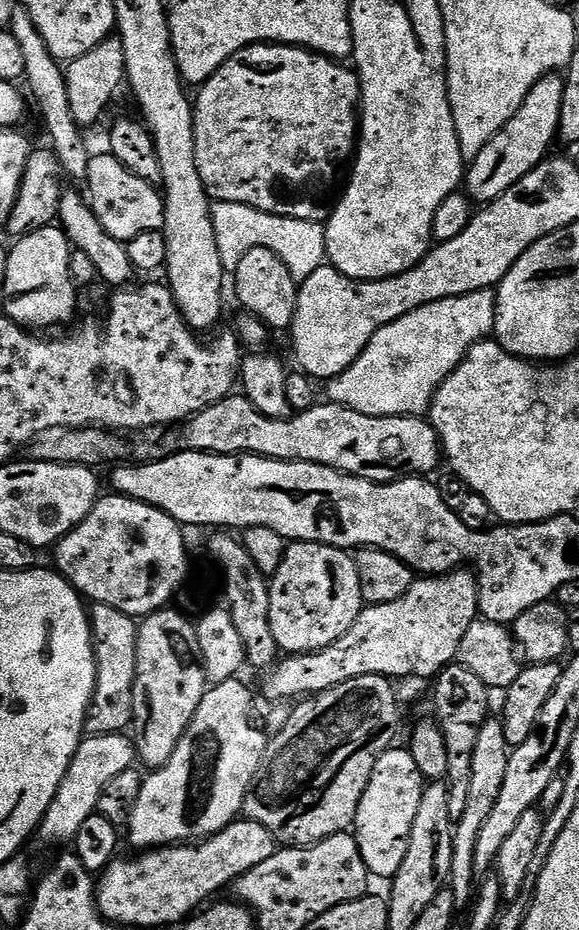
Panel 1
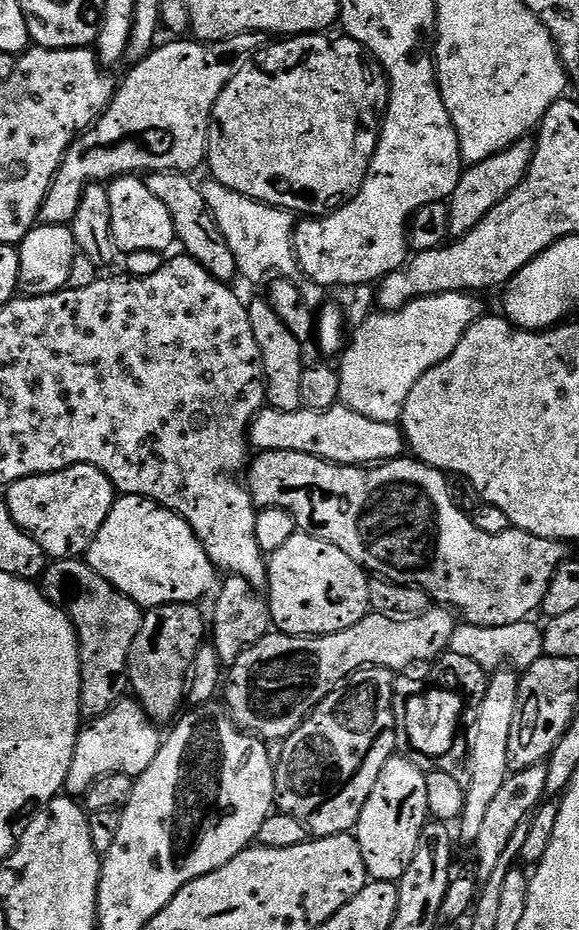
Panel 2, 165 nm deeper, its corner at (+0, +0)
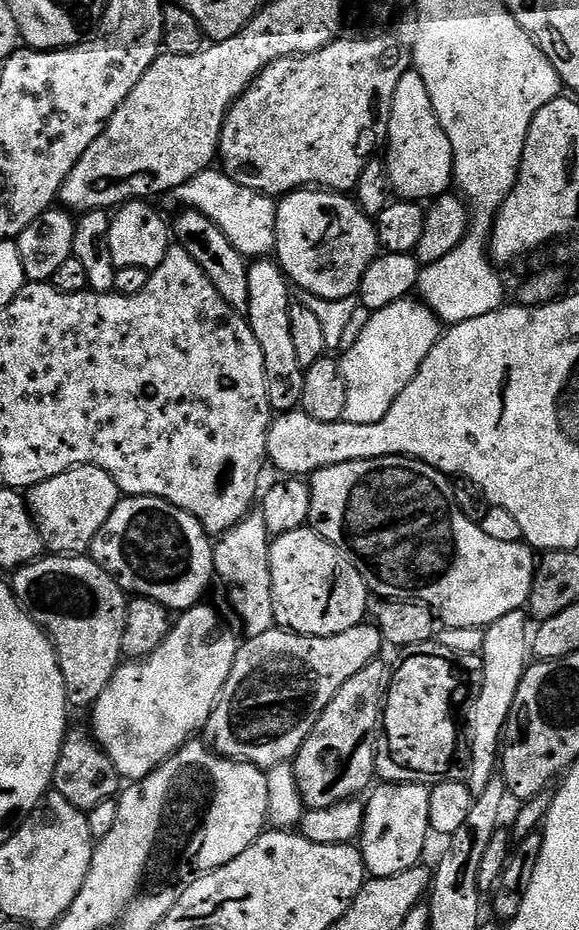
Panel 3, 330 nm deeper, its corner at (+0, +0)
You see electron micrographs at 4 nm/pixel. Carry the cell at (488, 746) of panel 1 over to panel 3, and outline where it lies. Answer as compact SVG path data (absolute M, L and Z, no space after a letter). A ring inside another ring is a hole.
M527 611L511 612L506 614L506 618L498 618L498 622L494 622L484 633L482 686L475 693L473 700L476 701L462 716L462 736L468 739L468 756L472 759L472 769L466 775L466 783L473 797L480 796L498 772L498 757L502 752L502 737L508 726L508 715L530 663L528 620L530 616Z

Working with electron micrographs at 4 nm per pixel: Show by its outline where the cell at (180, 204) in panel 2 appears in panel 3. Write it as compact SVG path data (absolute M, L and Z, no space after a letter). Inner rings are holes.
M193 208L181 211L179 214L181 216L177 218L176 224L174 220L175 243L184 248L186 254L194 258L194 262L198 262L206 278L210 278L214 290L222 294L224 301L234 311L241 314L247 313L250 302L249 261L241 252L234 250L234 246L230 246L230 238L226 238L226 234L222 234L222 230L218 230L218 226L214 226L214 222L206 218L206 214Z

